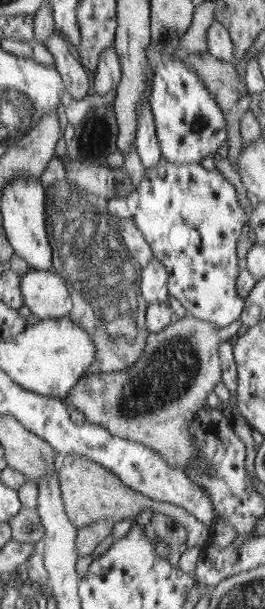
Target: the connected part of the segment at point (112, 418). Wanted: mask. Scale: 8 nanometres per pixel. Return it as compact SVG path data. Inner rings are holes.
M190 315L168 325L159 333L152 333L144 347L144 355L140 357L132 369L111 374L90 374L79 380L69 393L69 403L85 415L85 420L93 425L105 428L115 437L148 446L154 449L168 464L189 470L196 468L204 471L205 463L201 461L195 449L194 436L191 435L190 424L197 409L206 404L206 397L215 391L215 387L223 379L223 367L220 361L220 344L232 341L240 331L242 323L234 321L227 327L216 327L208 321L195 321Z

